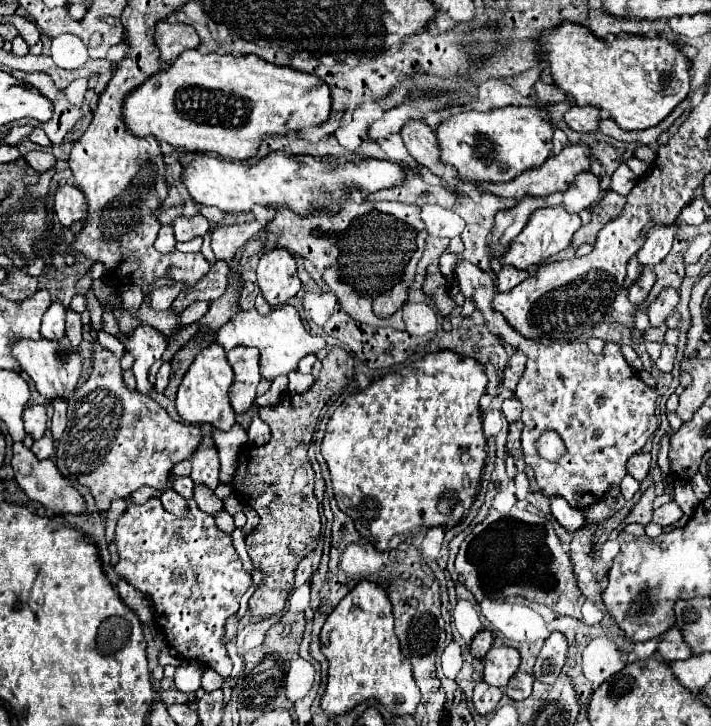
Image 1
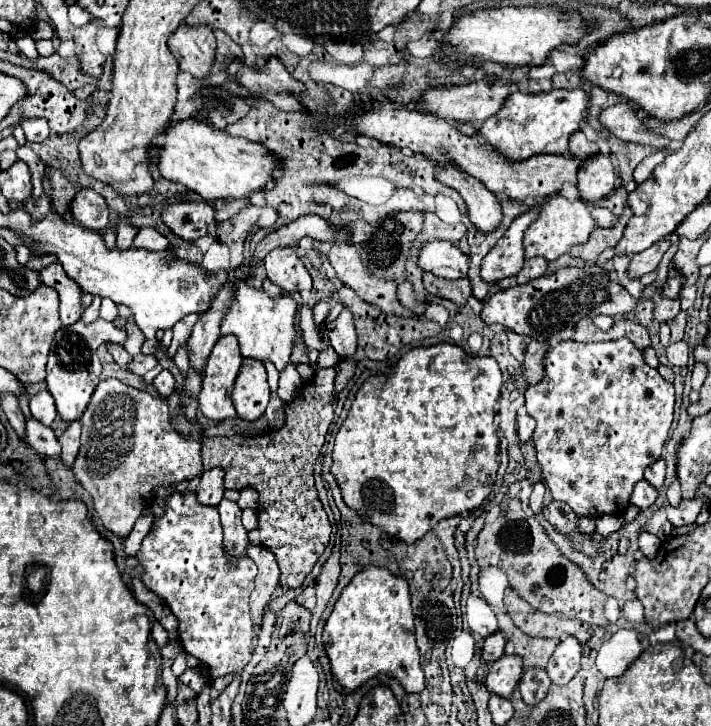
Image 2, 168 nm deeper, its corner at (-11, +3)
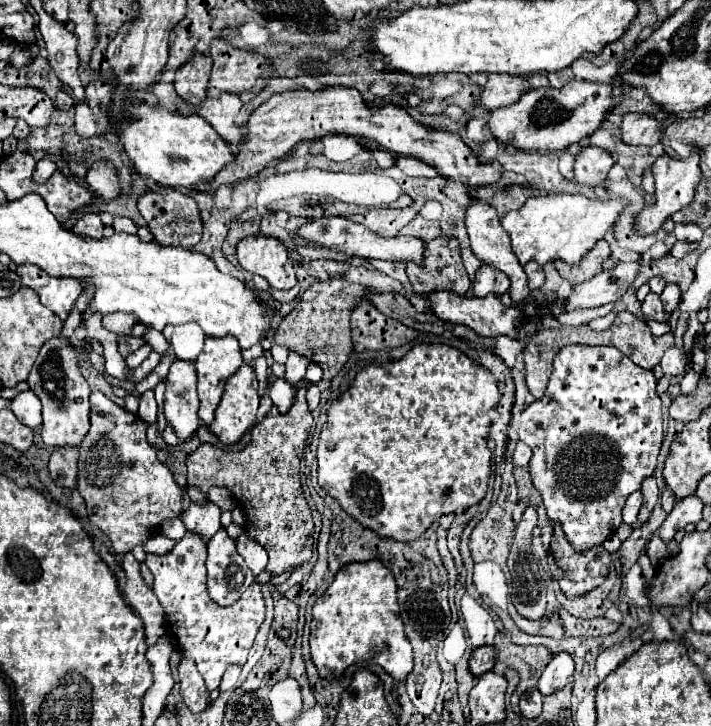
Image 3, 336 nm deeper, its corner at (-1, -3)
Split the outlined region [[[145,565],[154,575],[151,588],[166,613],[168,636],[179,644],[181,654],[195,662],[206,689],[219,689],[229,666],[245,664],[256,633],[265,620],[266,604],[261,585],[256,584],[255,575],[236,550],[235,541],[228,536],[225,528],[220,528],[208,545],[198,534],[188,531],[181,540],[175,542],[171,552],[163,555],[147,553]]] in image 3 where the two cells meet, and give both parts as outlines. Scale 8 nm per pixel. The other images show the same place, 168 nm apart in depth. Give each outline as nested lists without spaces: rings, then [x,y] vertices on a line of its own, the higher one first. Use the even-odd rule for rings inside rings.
[[[220,528],[207,545],[207,590],[210,598],[222,607],[233,606],[246,593],[250,585],[256,584],[255,575],[244,563],[244,558],[236,550],[235,541],[228,536],[225,528]]]
[[[193,532],[187,534],[171,549],[171,552],[163,555],[154,555],[147,553],[145,565],[150,568],[154,575],[154,584],[151,586],[153,593],[158,597],[167,617],[168,636],[179,644],[181,654],[192,659],[195,662],[198,673],[209,691],[219,689],[221,680],[224,677],[226,669],[231,665],[243,665],[248,658],[254,638],[260,625],[265,620],[265,599],[261,590],[261,585],[253,584],[246,589],[246,593],[233,606],[222,607],[212,598],[207,590],[207,544],[204,544],[201,537]]]

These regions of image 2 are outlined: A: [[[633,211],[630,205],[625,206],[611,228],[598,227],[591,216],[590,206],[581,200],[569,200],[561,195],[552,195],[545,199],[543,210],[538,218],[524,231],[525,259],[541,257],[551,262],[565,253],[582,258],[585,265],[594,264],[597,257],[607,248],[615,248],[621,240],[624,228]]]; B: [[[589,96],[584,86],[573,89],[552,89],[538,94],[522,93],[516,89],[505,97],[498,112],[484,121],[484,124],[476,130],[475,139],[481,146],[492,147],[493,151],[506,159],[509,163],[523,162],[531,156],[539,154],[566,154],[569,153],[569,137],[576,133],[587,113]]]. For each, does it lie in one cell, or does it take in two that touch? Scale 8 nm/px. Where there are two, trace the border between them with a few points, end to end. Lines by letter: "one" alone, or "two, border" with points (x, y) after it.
A: two, border (597, 227), (589, 234), (584, 243), (573, 245), (568, 250), (569, 252)
B: one

